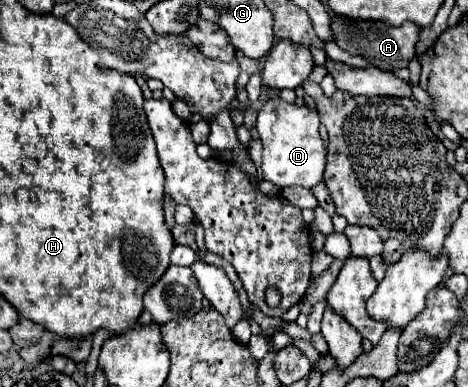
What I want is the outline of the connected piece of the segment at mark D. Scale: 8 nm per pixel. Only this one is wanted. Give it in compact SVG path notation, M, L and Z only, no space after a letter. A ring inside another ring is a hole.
M268 99L258 113L256 129L262 141L262 173L276 187L300 185L312 189L322 181L326 167L326 145L318 133L320 115L308 105L288 105L282 99Z

